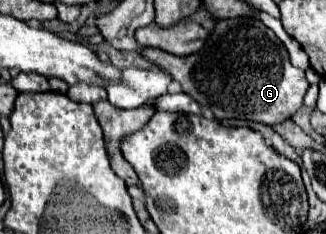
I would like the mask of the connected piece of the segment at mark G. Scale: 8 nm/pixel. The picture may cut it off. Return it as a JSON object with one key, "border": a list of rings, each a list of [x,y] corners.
{"border":[[[254,16],[216,20],[202,50],[186,58],[156,48],[146,48],[144,58],[164,68],[176,82],[180,82],[186,94],[208,108],[218,120],[242,118],[274,126],[292,118],[302,108],[304,94],[310,86],[304,70],[290,64],[284,44]]]}

